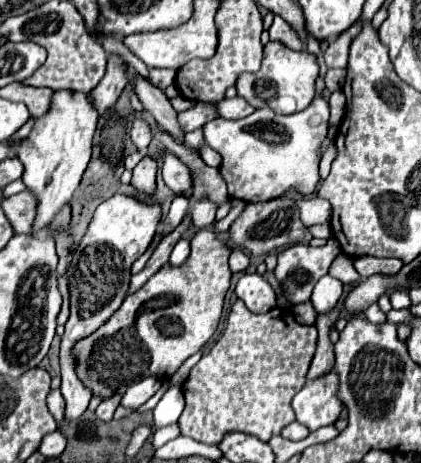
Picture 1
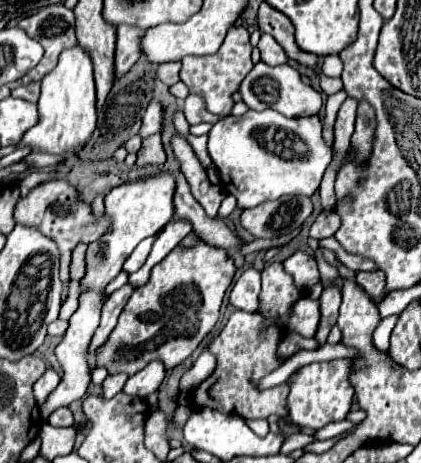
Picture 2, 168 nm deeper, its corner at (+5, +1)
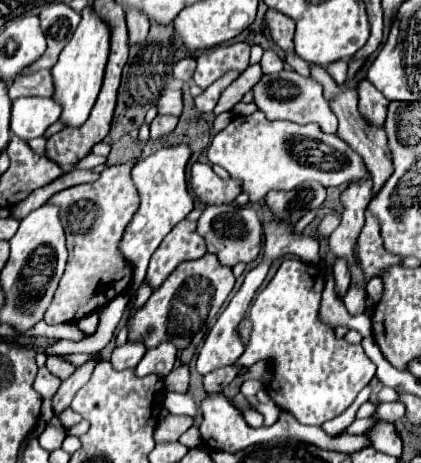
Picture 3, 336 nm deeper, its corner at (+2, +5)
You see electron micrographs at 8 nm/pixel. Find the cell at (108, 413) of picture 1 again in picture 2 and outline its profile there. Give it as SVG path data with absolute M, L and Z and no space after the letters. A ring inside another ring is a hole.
M112 374L112 376L106 376L106 380L102 382L102 394L104 398L112 398L114 394L118 394L124 384L126 384L128 376L126 374Z

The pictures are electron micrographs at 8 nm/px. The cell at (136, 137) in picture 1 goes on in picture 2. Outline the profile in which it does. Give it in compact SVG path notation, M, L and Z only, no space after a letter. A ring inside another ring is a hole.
M152 100L144 118L142 118L142 128L140 128L140 136L148 138L150 134L156 134L162 130L164 124L164 106L158 100Z

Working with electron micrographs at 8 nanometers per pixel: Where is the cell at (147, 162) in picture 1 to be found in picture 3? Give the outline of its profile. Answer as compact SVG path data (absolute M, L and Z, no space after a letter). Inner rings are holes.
M157 116L151 122L151 140L157 140L161 136L167 136L175 130L177 126L177 118L175 116Z

